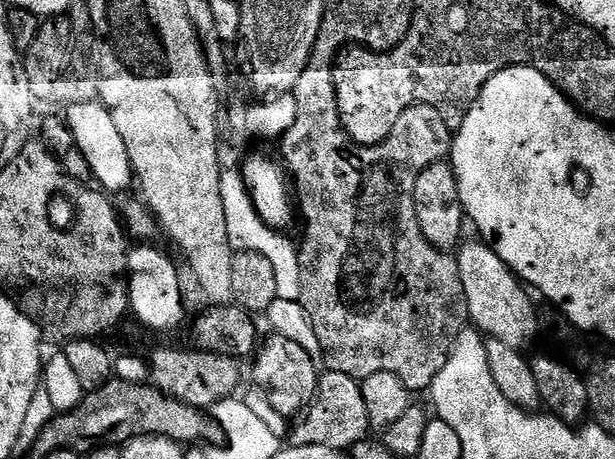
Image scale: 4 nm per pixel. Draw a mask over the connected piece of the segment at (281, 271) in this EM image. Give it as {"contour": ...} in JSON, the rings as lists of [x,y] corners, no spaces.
{"contour":[[[226,169],[221,175],[221,191],[223,192],[223,212],[227,212],[227,236],[231,240],[231,248],[234,252],[246,250],[247,252],[259,252],[259,256],[267,256],[271,264],[277,269],[277,283],[279,292],[277,296],[283,300],[292,302],[301,301],[301,260],[298,247],[289,238],[284,238],[280,229],[266,226],[265,221],[259,216],[259,212],[253,203],[253,197],[249,195],[249,187],[240,173]]]}

